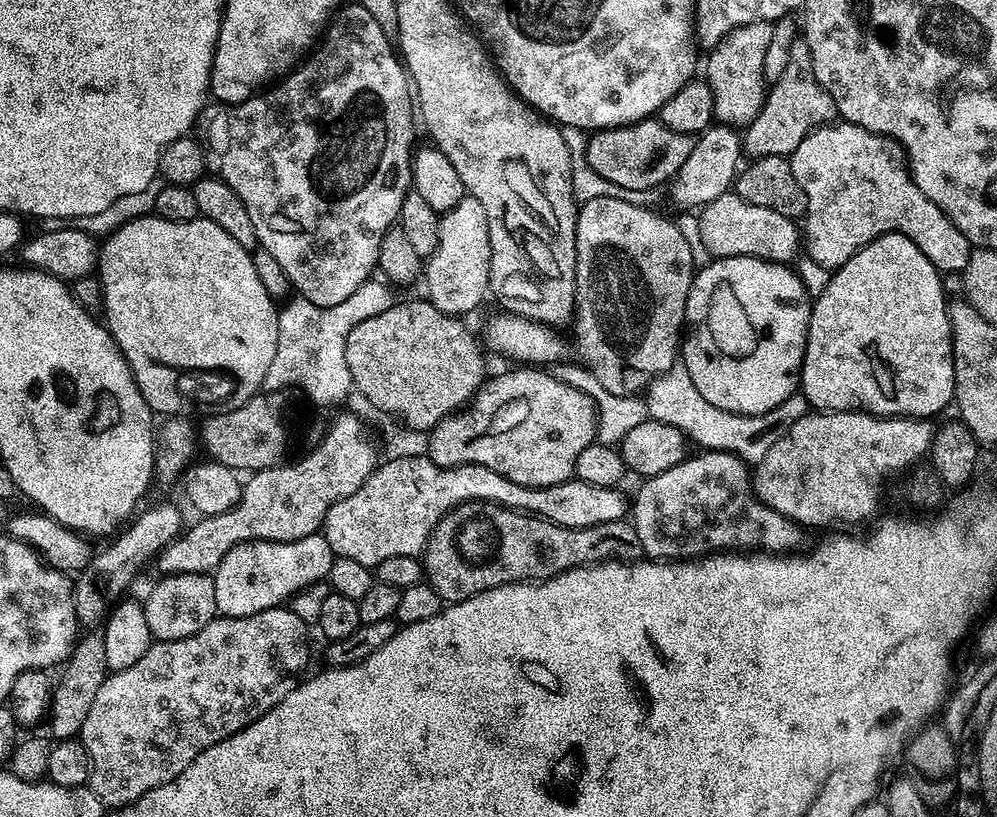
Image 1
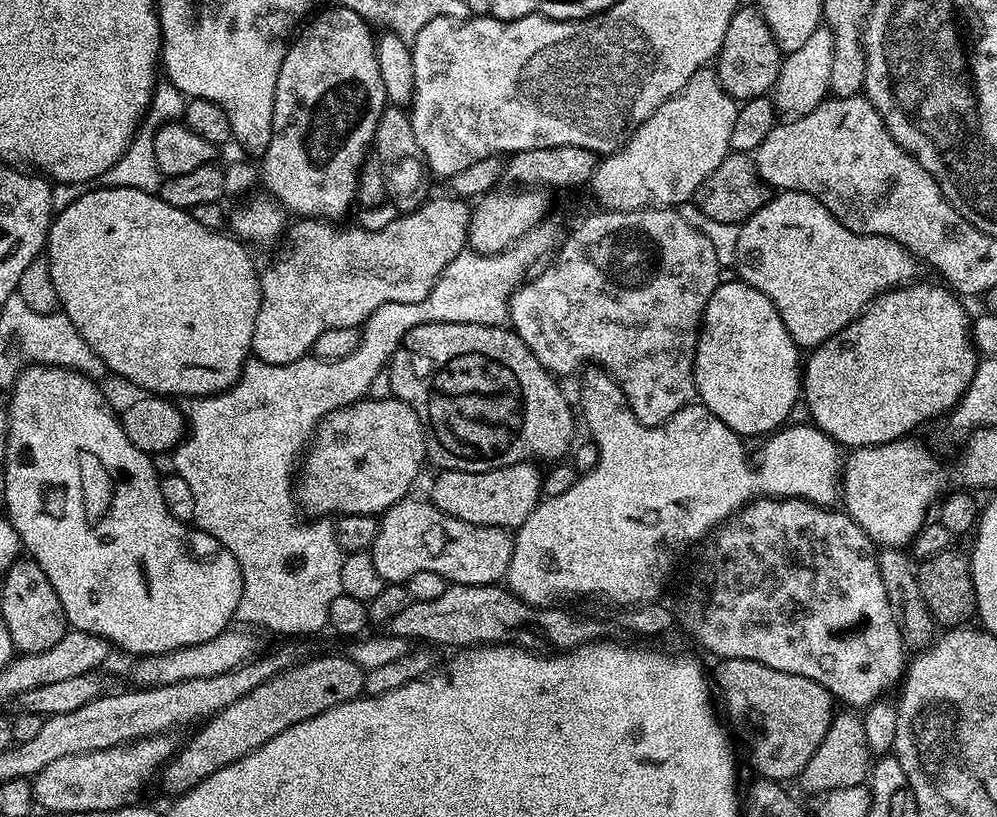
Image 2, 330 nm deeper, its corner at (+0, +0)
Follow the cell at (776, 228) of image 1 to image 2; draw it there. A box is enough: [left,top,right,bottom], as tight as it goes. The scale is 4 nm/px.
[734,190,917,350]

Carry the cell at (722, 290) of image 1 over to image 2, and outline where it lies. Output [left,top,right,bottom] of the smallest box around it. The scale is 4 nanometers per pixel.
[696,278,802,438]

